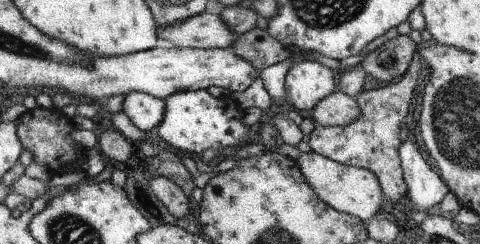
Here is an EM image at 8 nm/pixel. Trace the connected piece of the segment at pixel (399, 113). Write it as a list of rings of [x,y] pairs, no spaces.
[[[416,52],[412,66],[395,83],[388,83],[382,88],[362,90],[355,97],[360,109],[360,116],[357,116],[356,120],[346,126],[337,127],[323,127],[317,124],[309,134],[309,145],[312,151],[339,163],[372,171],[377,176],[386,199],[390,201],[389,204],[399,203],[401,209],[412,216],[414,216],[413,204],[407,196],[407,184],[403,177],[399,148],[403,143],[400,139],[400,132],[402,132],[400,126],[406,118],[410,117],[412,111],[410,100],[419,75],[419,58],[420,54]]]

